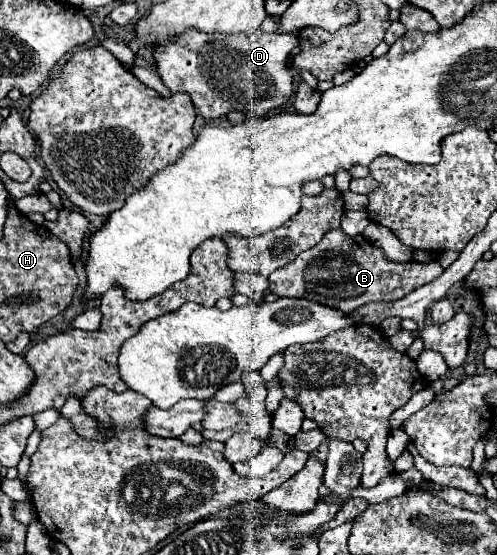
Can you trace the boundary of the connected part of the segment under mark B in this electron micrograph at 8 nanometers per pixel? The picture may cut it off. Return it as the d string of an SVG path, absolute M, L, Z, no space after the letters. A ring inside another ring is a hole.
M332 229L328 235L310 251L298 255L298 259L278 271L270 279L270 291L278 297L300 297L310 299L326 307L334 307L342 313L352 313L354 309L370 301L394 301L412 293L414 289L434 281L442 275L442 265L438 261L430 263L398 263L384 257L378 247L368 243L362 235L350 237L342 229Z

